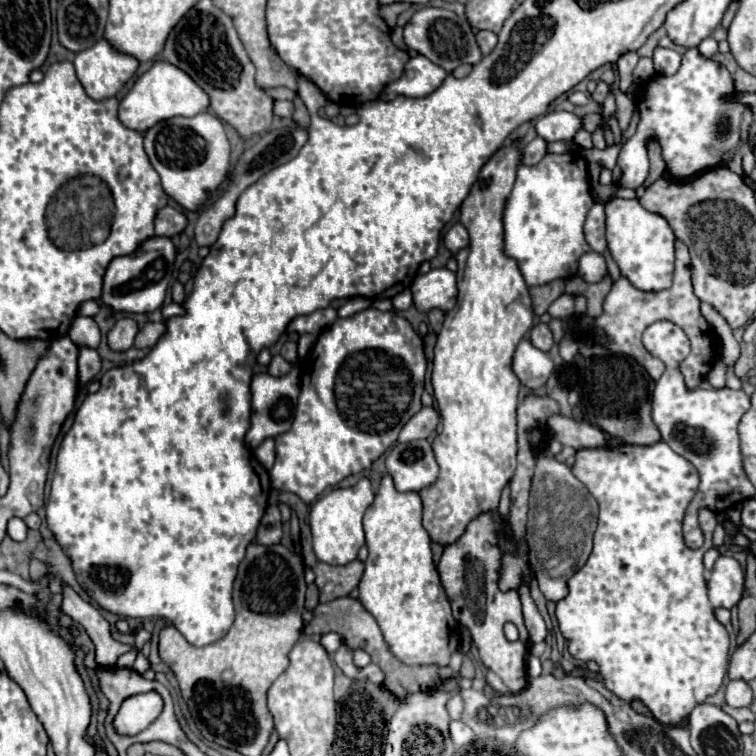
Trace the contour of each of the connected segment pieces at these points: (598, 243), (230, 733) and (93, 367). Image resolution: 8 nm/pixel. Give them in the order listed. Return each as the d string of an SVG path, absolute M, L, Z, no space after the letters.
M596 202L586 218L584 224L584 234L586 234L586 242L590 244L590 248L594 252L604 252L606 250L606 236L604 236L604 204Z
M252 542L240 562L238 576L234 580L234 606L236 620L228 634L218 642L196 648L184 640L174 626L164 626L160 632L160 658L170 666L178 678L180 692L190 706L198 730L210 742L226 748L264 748L270 732L274 730L272 714L266 706L266 692L272 682L288 668L288 652L294 648L302 634L302 610L304 610L304 572L296 554L282 544L262 546Z
M78 346L78 376L80 376L80 388L78 392L90 382L94 380L94 376L100 372L100 356L94 348L88 346Z

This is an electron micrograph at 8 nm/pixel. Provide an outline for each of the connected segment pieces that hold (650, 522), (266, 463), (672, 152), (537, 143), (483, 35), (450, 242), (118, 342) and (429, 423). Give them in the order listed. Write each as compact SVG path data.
M656 442L652 446L634 446L634 444L620 444L614 448L582 448L576 452L576 460L572 464L572 474L590 490L590 494L598 500L600 506L600 514L598 514L598 528L594 534L594 548L592 554L588 558L588 562L568 580L568 596L562 598L560 602L556 602L556 618L558 618L558 626L562 636L568 640L568 652L582 662L590 662L594 660L600 666L600 676L604 678L604 686L616 694L620 700L632 702L632 700L642 700L646 704L646 708L654 714L656 720L660 720L662 724L682 724L688 714L692 712L694 706L706 702L708 696L716 694L722 686L724 686L724 678L728 674L728 660L730 660L730 638L726 628L716 620L714 612L716 608L712 608L712 602L708 600L706 594L706 578L704 578L704 554L712 548L712 534L716 528L716 520L704 522L702 530L704 530L704 546L698 550L692 550L684 544L684 536L682 536L682 520L684 520L684 512L688 508L688 504L692 502L692 498L696 496L700 478L696 468L692 468L692 464L688 460L684 460L680 454L676 454L666 442Z
M266 438L256 450L254 450L254 456L258 458L258 462L266 468L266 470L270 470L272 468L272 464L274 464L274 438Z
M688 48L682 56L682 66L674 76L656 76L642 88L640 94L640 124L636 134L622 146L618 166L622 170L620 186L638 188L648 178L646 142L656 138L662 144L662 156L668 174L676 180L696 176L702 170L724 164L742 146L742 120L746 106L726 102L724 98L734 92L728 70L708 58L702 58L696 48Z
M534 138L530 144L524 146L524 164L528 164L528 166L538 164L546 154L548 154L548 142Z
M480 30L480 32L476 34L476 42L478 42L478 46L482 48L482 52L484 52L484 54L488 54L488 52L492 52L492 48L496 46L496 42L498 42L498 36L496 36L494 32Z
M454 224L454 226L448 230L448 234L444 236L444 244L446 244L446 248L448 248L452 254L464 250L464 248L468 246L468 232L466 232L466 228L464 228L462 224Z
M122 318L116 322L114 330L108 332L108 344L112 350L128 350L138 334L138 324L132 318Z
M424 406L416 416L408 420L408 424L402 428L398 442L408 442L408 440L418 440L418 438L430 438L440 422L440 414L434 406Z

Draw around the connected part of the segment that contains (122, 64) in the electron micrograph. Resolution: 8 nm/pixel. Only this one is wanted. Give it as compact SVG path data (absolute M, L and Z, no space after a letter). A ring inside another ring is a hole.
M100 40L92 48L76 54L74 68L80 84L92 100L108 100L134 76L138 60L112 50L106 40Z

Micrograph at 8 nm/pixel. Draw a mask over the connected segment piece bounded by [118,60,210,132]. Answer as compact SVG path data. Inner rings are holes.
M160 60L154 62L154 66L146 74L142 74L136 80L134 88L122 98L118 116L122 124L126 124L128 128L146 132L160 120L168 120L174 116L196 116L200 112L206 112L208 106L210 106L208 94L184 70L176 68L174 64L168 64L166 60Z

